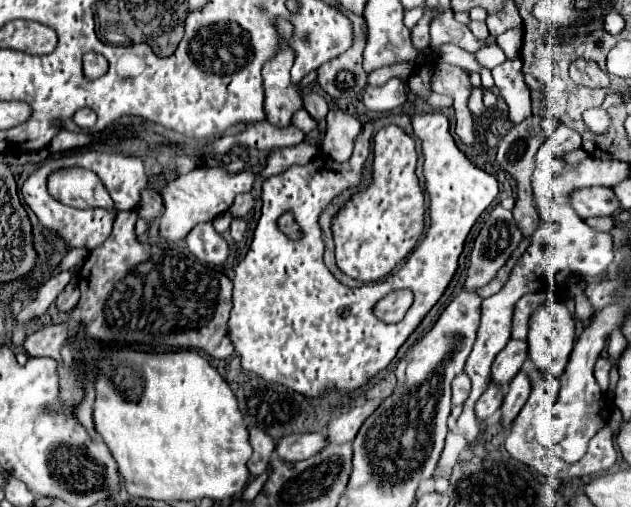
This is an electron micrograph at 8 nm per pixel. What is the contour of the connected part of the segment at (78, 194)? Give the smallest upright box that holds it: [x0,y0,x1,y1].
[48,166,114,209]

